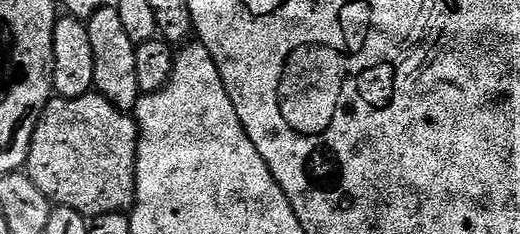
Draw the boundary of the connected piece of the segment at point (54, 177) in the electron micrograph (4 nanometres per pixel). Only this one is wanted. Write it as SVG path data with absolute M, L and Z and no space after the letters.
M90 93L74 99L54 97L37 119L35 133L23 171L49 198L50 204L75 209L86 217L125 213L135 202L135 161L137 160L137 121L130 112L121 111L99 94Z

